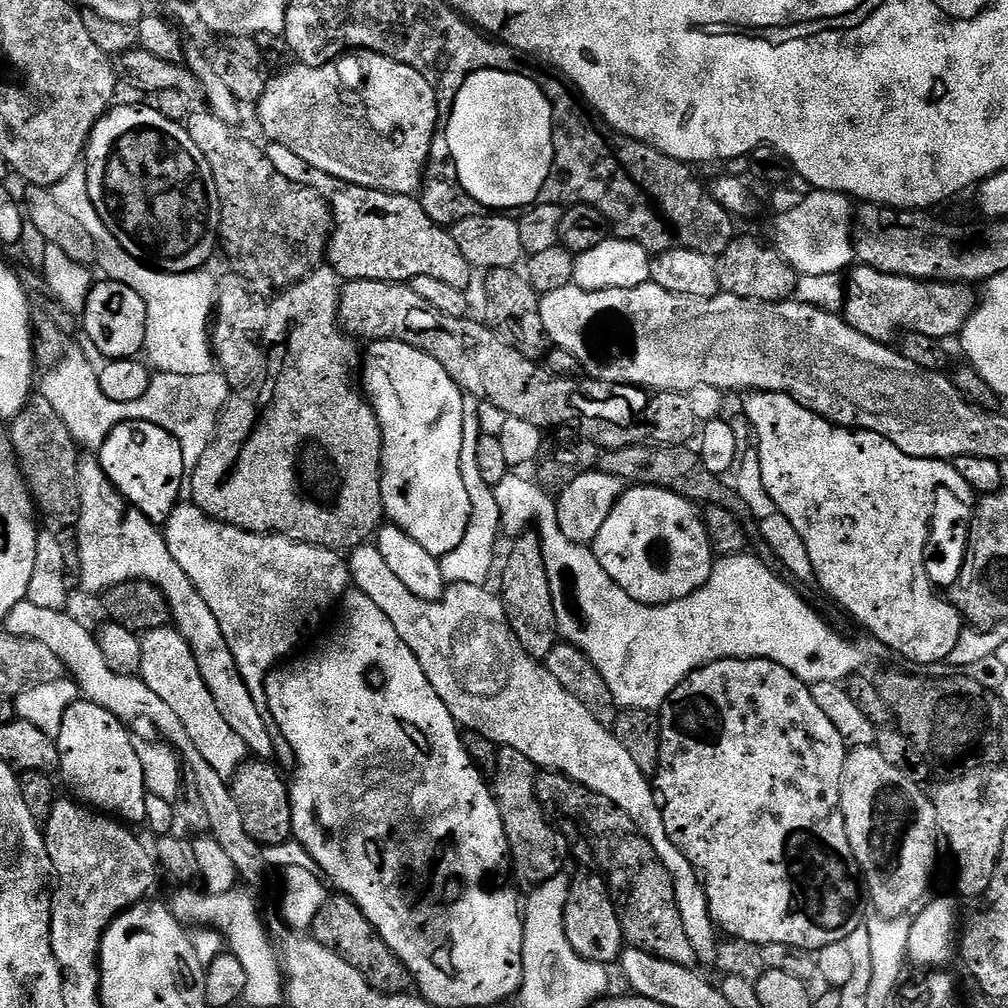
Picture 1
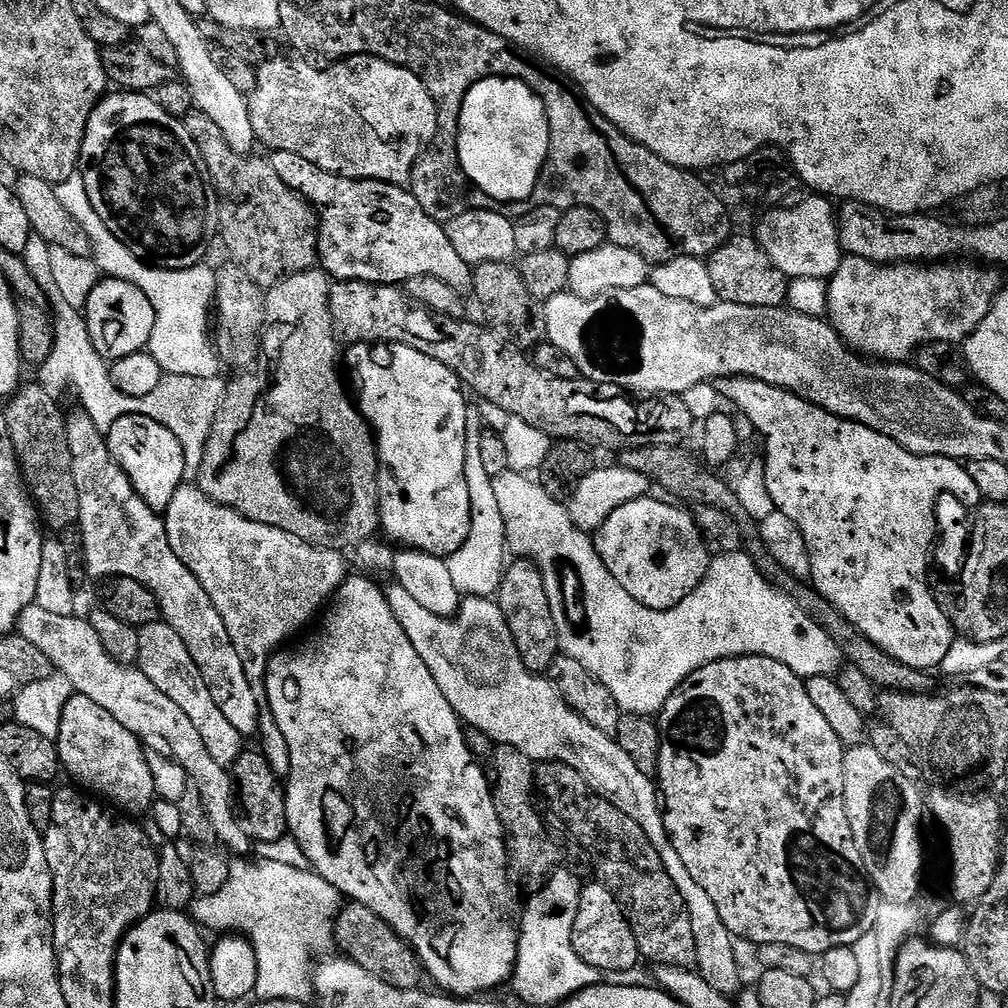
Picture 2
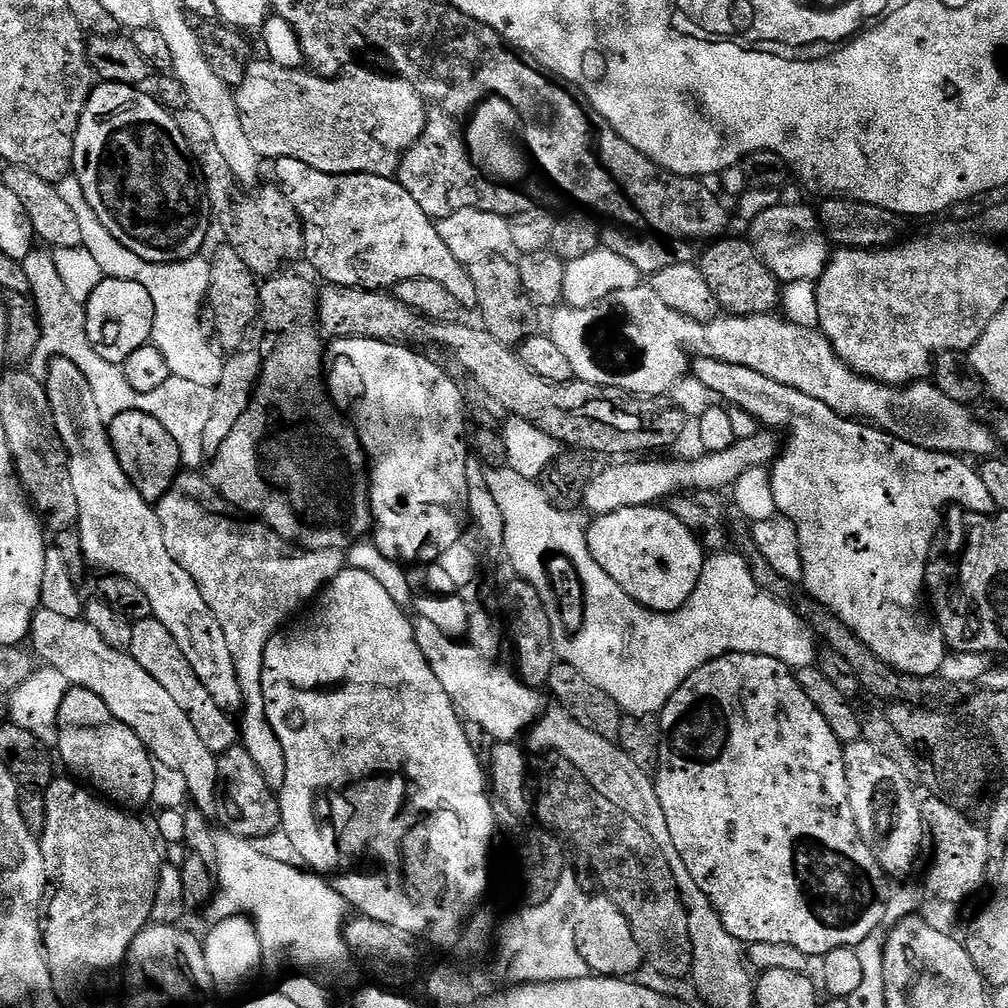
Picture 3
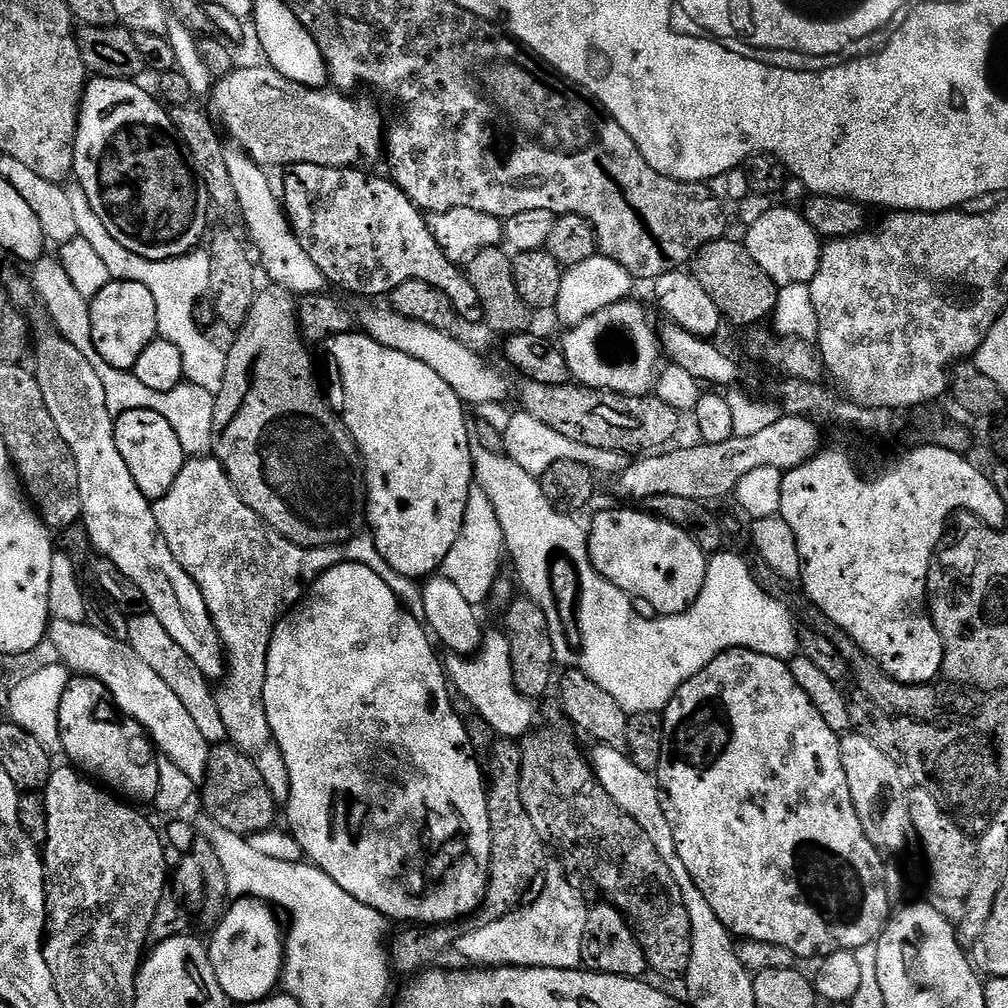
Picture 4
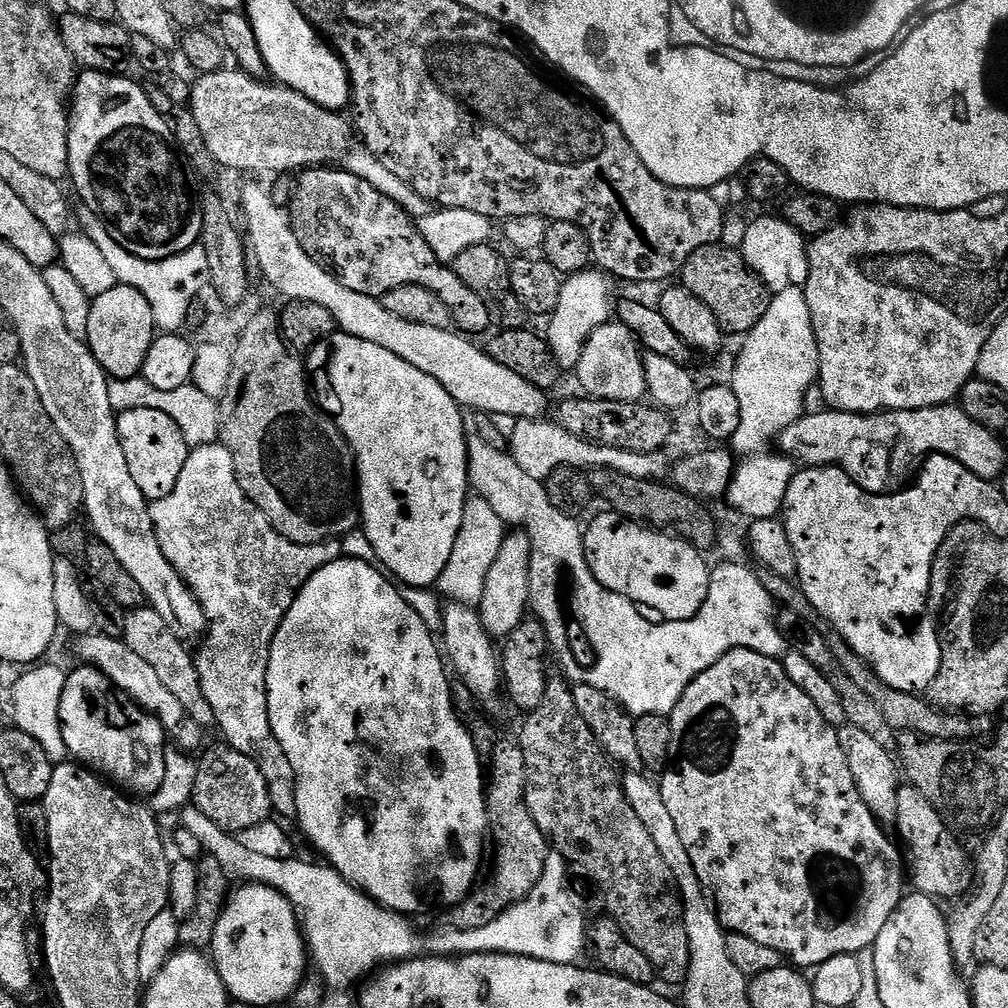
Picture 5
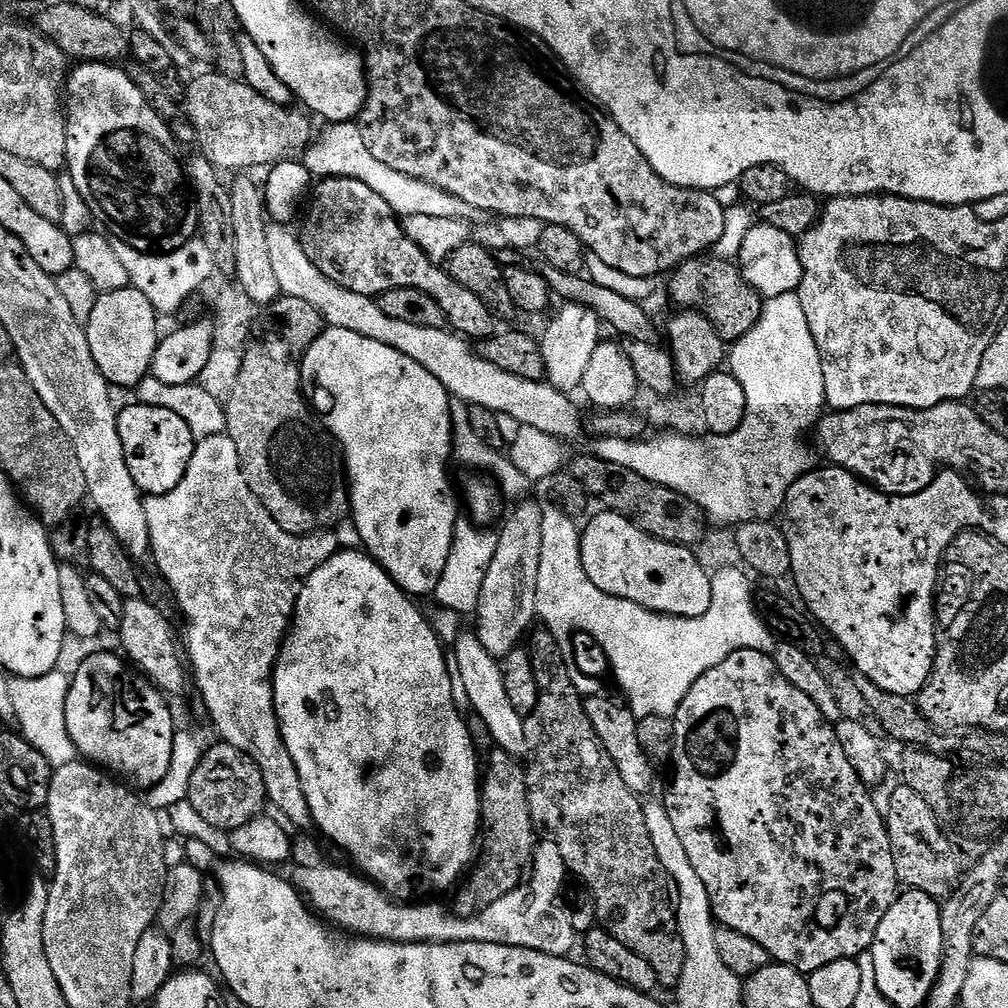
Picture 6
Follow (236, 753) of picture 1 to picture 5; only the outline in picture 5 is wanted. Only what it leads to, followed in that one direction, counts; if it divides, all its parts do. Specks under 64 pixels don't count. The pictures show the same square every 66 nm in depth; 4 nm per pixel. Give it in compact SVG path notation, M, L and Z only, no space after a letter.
M153 608L131 609L126 615L126 630L122 639L130 650L134 650L134 654L138 654L138 658L144 659L154 669L162 686L166 686L166 690L178 698L187 719L193 720L202 730L215 725L214 710L210 710L210 702L206 702L206 694L202 694L202 682L198 678L193 653L188 653L189 645L176 637L174 630L162 622L162 617Z

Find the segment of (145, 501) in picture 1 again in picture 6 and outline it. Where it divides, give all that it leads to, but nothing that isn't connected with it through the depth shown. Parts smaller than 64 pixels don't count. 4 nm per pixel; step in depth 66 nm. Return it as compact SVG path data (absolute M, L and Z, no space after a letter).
M133 402L129 408L119 409L116 425L122 438L122 454L126 454L126 466L130 466L130 478L134 478L145 497L166 494L182 482L197 439L174 410Z

